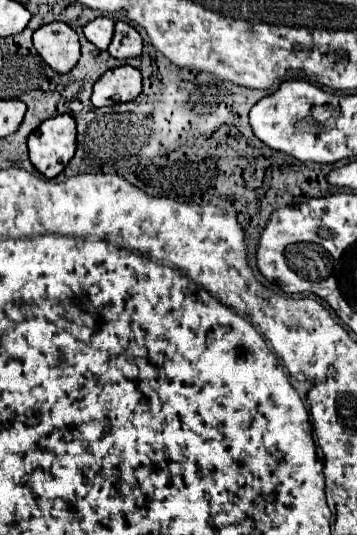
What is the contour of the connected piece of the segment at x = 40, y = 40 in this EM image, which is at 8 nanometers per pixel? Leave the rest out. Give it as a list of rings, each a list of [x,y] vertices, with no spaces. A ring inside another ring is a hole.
[[[50,22],[34,32],[34,48],[40,58],[60,74],[70,72],[80,58],[78,34],[64,22]]]

